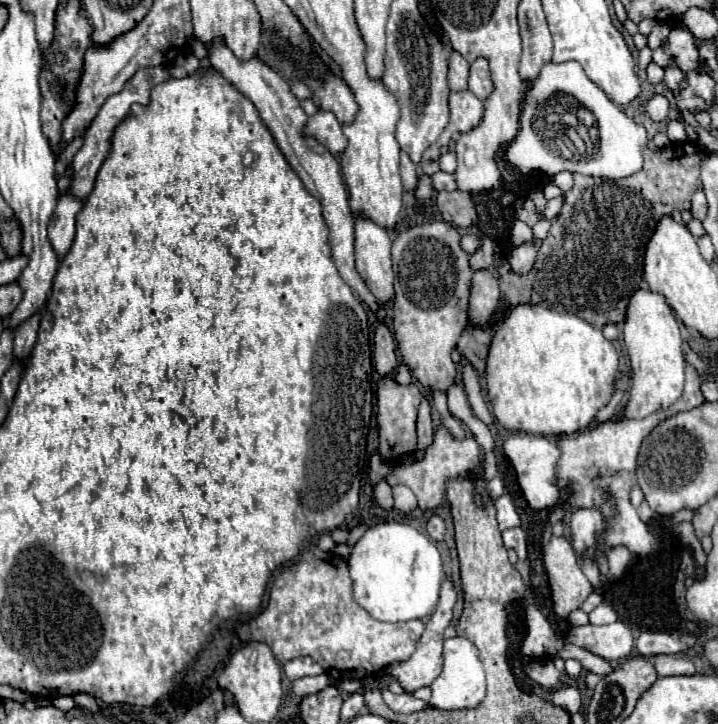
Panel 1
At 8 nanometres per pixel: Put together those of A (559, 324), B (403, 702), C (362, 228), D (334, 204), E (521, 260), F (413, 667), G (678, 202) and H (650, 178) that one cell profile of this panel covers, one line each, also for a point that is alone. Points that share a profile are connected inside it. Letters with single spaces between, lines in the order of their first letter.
A
B
C
D
E
F
G H

